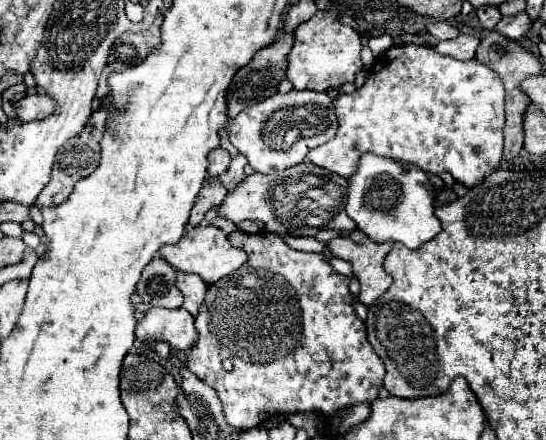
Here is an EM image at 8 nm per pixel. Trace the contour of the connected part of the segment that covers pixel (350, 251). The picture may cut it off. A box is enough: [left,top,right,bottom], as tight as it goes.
[327,229,393,307]

